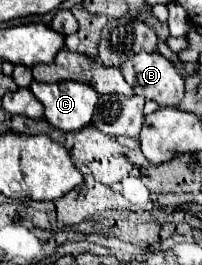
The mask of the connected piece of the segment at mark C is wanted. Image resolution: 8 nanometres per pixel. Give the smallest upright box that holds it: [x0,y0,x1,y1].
[30,82,98,132]

